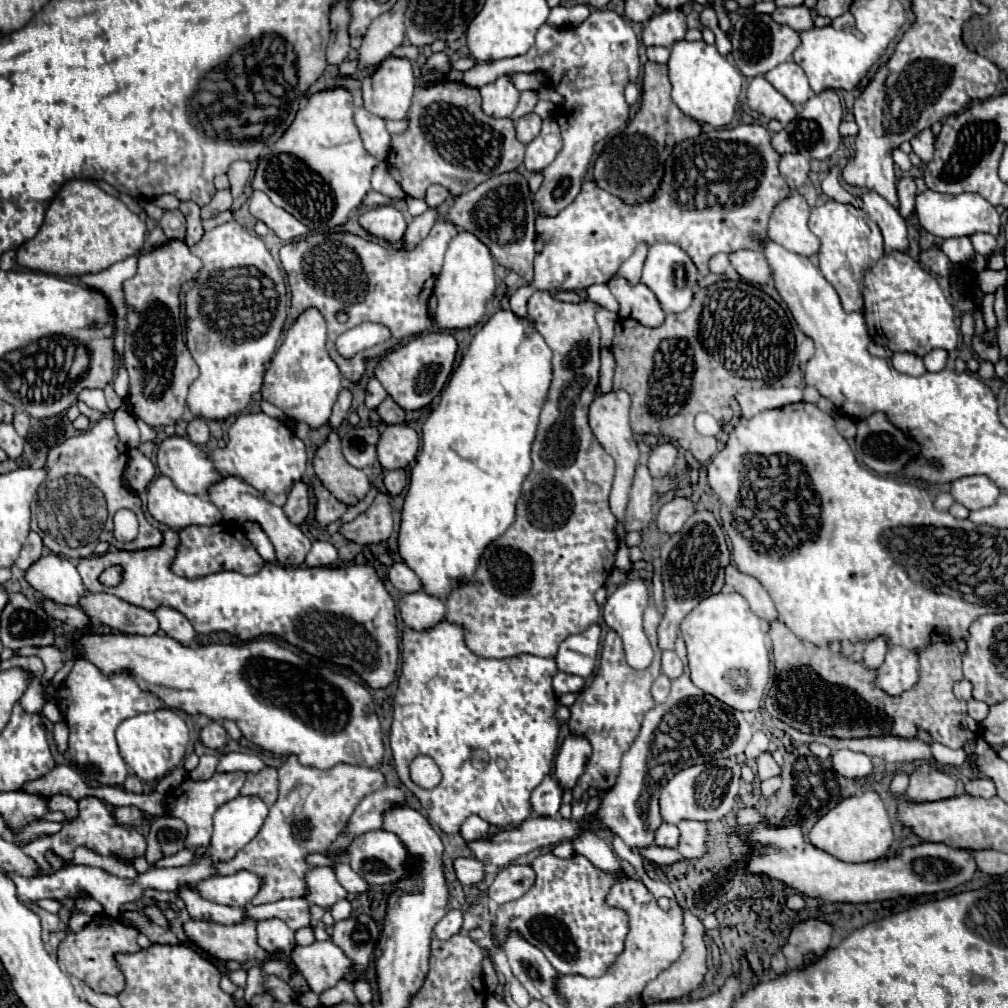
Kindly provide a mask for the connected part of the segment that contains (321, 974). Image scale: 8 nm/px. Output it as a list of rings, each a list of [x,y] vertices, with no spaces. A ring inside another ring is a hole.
[[[331,940],[315,942],[311,946],[295,946],[289,960],[317,994],[333,988],[349,970],[353,970],[351,960]]]

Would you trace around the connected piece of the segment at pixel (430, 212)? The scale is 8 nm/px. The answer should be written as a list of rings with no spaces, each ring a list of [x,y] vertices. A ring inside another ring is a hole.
[[[427,208],[421,216],[415,216],[413,222],[407,226],[407,232],[405,232],[405,238],[403,238],[405,248],[413,248],[423,238],[427,238],[427,234],[429,234],[431,226],[435,224],[435,220],[437,220],[437,210],[435,208]]]

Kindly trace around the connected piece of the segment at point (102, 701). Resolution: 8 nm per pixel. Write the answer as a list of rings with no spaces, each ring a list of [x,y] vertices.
[[[85,658],[75,662],[67,680],[57,688],[55,700],[63,710],[65,722],[69,726],[69,748],[65,752],[65,758],[81,774],[105,786],[121,786],[129,774],[115,742],[115,728],[125,718],[137,716],[141,712],[153,712],[165,706],[155,694],[143,692],[129,672],[107,676]]]

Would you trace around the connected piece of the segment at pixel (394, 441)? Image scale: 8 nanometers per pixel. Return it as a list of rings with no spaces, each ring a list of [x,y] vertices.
[[[387,426],[377,442],[377,458],[385,470],[407,468],[419,450],[417,432],[407,426]]]

